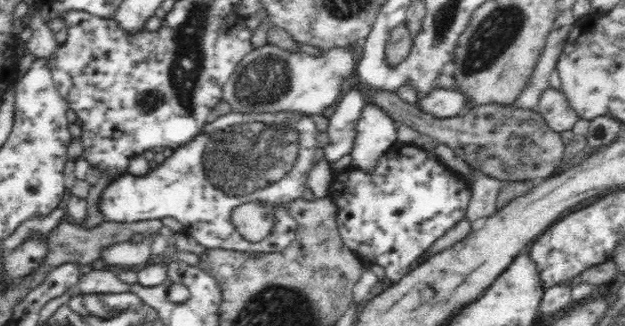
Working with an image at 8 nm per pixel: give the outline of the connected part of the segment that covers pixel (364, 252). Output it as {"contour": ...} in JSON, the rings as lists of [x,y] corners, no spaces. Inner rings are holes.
{"contour":[[[396,146],[382,154],[374,172],[366,175],[364,171],[346,170],[332,179],[332,198],[337,206],[339,236],[343,244],[352,248],[365,264],[378,264],[385,270],[385,276],[392,281],[405,277],[411,270],[410,264],[420,258],[446,230],[464,218],[471,189],[464,178],[444,168],[440,160],[432,160],[432,154],[416,146]]]}

